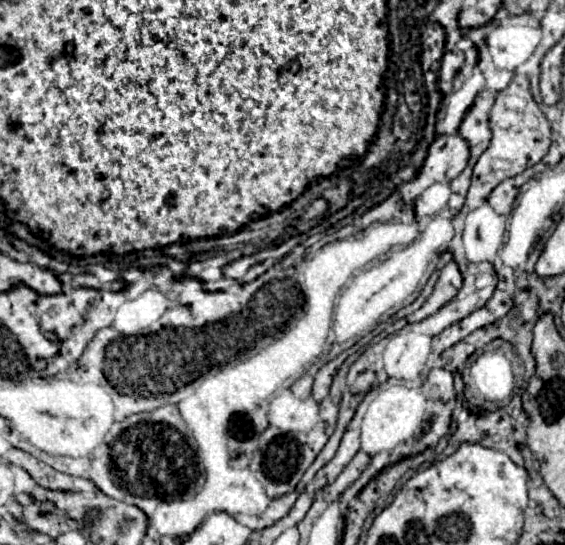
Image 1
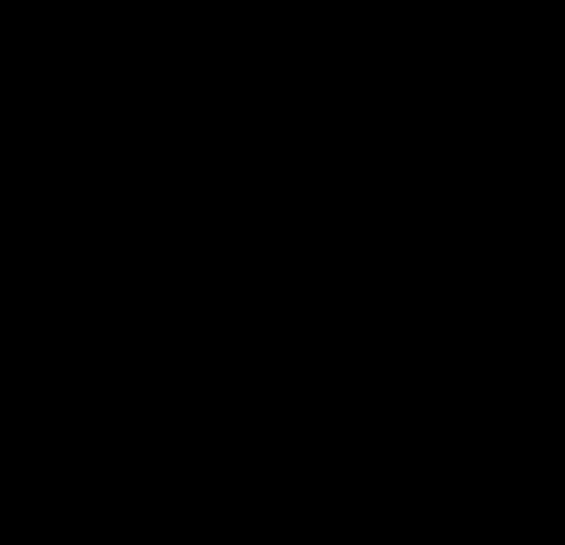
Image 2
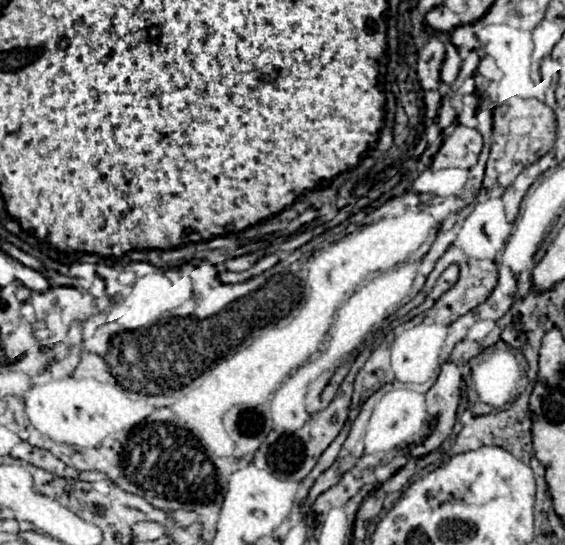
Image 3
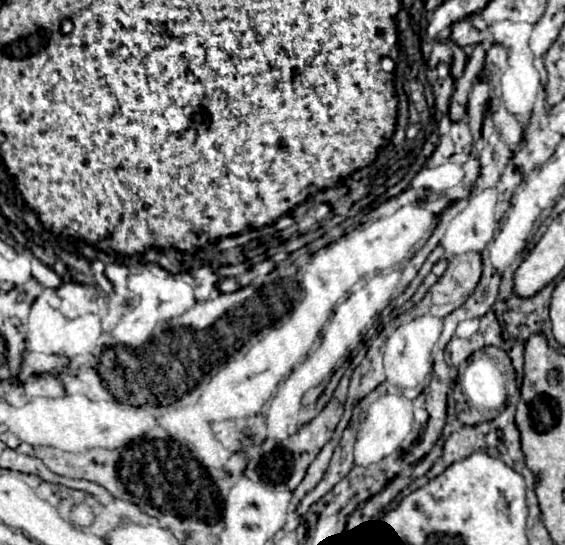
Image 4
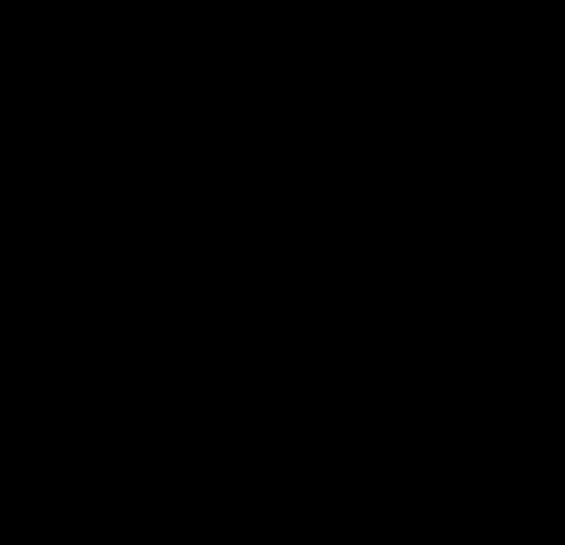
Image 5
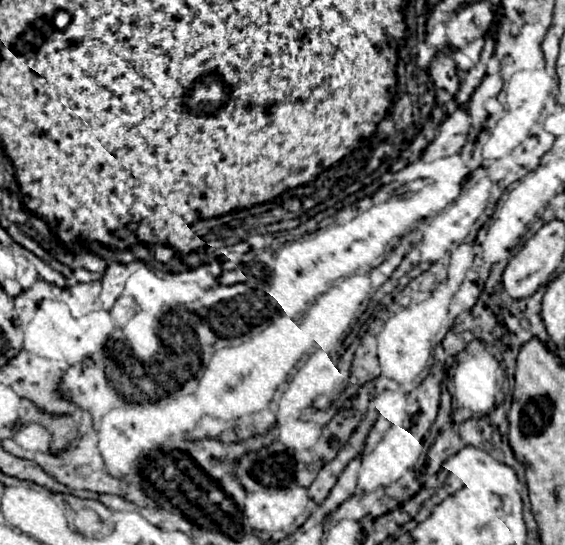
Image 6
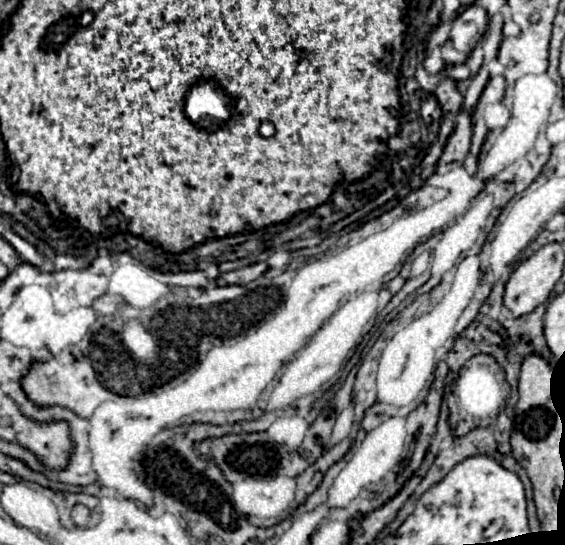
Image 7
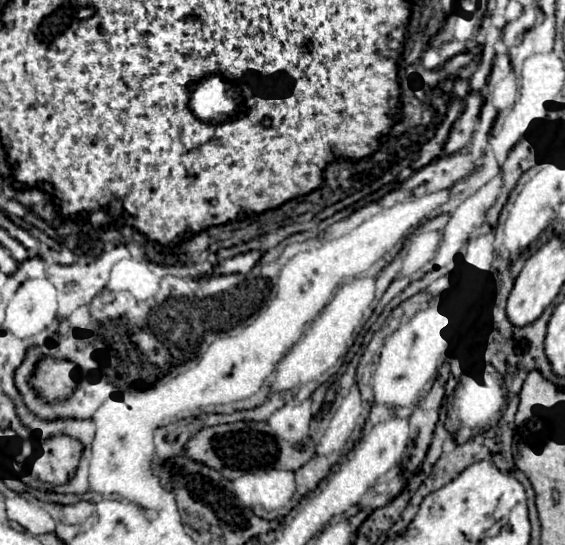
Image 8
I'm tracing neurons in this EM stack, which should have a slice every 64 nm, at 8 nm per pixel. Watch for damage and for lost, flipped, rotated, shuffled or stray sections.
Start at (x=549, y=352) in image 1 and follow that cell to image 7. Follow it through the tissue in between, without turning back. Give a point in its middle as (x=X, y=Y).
(x=545, y=428)

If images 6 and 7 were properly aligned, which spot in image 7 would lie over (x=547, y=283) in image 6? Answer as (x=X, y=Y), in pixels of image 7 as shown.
(x=549, y=296)

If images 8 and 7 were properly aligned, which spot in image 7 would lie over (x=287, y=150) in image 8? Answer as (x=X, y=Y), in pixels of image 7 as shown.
(x=290, y=162)

